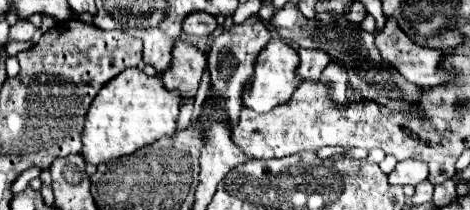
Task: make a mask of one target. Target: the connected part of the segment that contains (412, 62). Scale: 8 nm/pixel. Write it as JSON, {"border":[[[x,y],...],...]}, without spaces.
{"border":[[[387,18],[385,26],[375,30],[375,46],[391,68],[395,68],[403,78],[417,86],[437,86],[451,80],[449,74],[437,68],[441,50],[423,48],[411,42],[393,18]]]}

